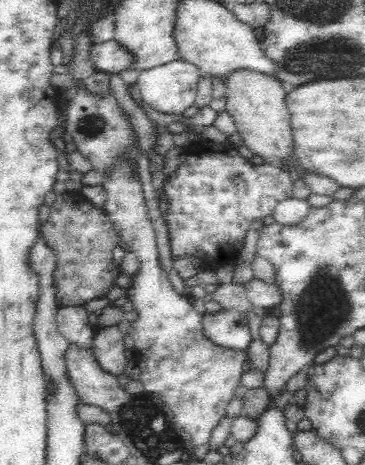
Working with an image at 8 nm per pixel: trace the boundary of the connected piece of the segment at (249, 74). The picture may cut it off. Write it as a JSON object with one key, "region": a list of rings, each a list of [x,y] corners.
{"region":[[[246,67],[225,72],[221,79],[226,86],[223,96],[226,99],[225,110],[234,117],[244,144],[252,153],[262,157],[277,159],[285,155],[291,149],[292,129],[283,82],[272,73]]]}

